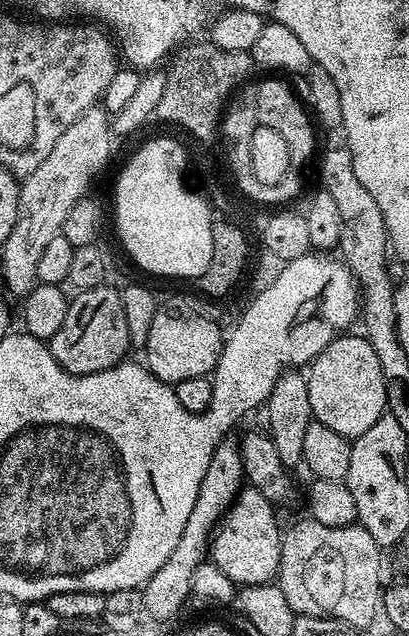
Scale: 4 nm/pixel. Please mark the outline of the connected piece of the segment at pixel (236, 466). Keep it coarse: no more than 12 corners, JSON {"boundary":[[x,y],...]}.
{"boundary":[[239,440],[215,448],[180,541],[144,585],[171,619],[192,593],[214,530],[244,487]]}

